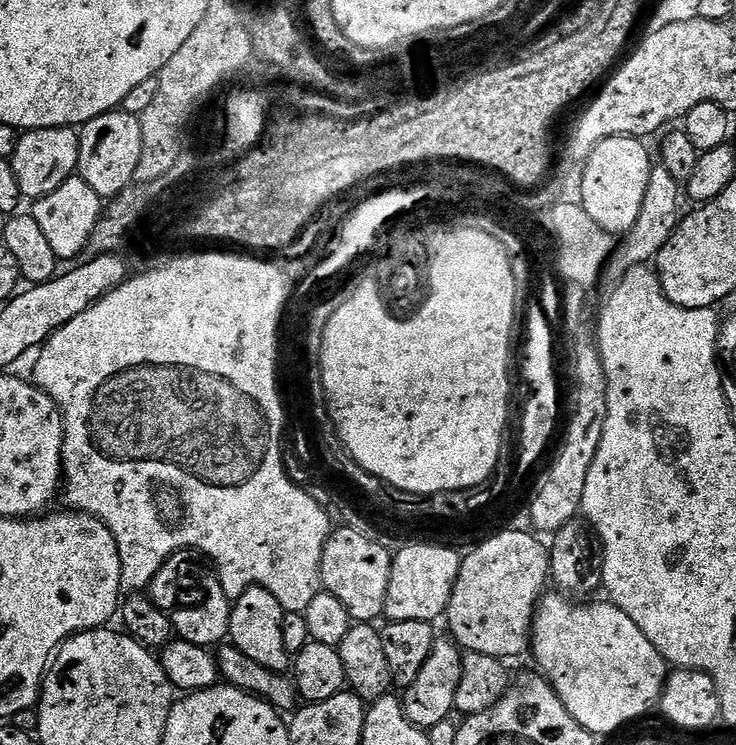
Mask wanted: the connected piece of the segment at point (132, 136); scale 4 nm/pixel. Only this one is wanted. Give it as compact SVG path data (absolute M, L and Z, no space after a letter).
M121 110L107 112L94 118L89 124L83 125L78 135L80 137L78 162L76 163L78 175L84 179L86 186L94 189L94 194L102 198L113 198L133 184L138 170L138 158L142 158L142 126L139 116L132 116Z

